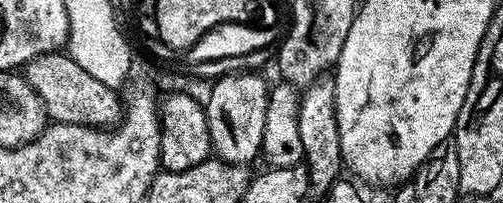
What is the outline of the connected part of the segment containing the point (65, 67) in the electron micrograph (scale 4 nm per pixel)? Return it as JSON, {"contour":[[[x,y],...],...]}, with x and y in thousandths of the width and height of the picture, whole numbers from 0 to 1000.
{"contour":[[[125,251],[93,256],[82,276],[70,276],[46,320],[44,369],[52,409],[68,443],[68,463],[76,463],[76,483],[85,502],[97,596],[215,640],[237,611],[243,586],[243,493],[231,478],[233,438],[209,424],[205,404],[195,404],[195,384],[171,365],[171,345],[163,345],[163,325],[155,325],[155,305],[147,305],[141,276]]]}

